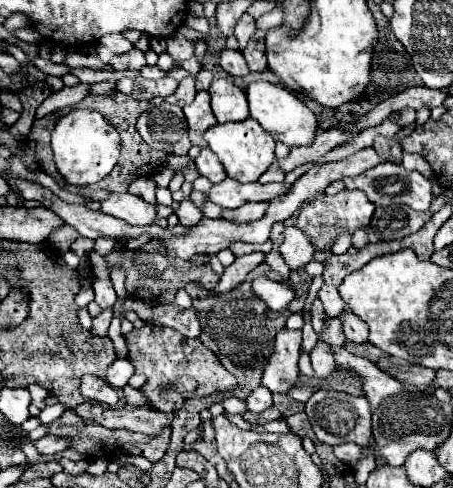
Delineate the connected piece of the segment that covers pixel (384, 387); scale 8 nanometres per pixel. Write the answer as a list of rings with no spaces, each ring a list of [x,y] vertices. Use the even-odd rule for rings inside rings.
[[[334,346],[332,354],[336,358],[338,368],[342,368],[344,372],[352,372],[354,376],[358,376],[362,380],[366,398],[368,398],[373,412],[386,396],[398,394],[402,390],[402,386],[397,379],[386,372],[380,372],[370,360],[350,354],[344,346]]]

